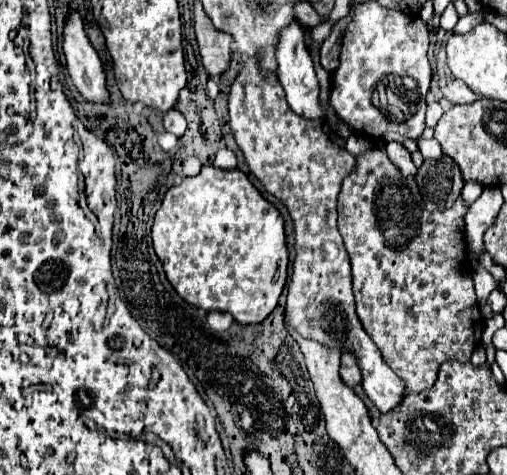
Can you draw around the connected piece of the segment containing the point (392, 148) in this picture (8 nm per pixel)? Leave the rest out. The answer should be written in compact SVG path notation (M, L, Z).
M388 142L386 144L386 154L388 154L390 162L400 170L400 174L404 178L416 174L416 166L414 166L414 162L410 158L410 152L400 142Z

